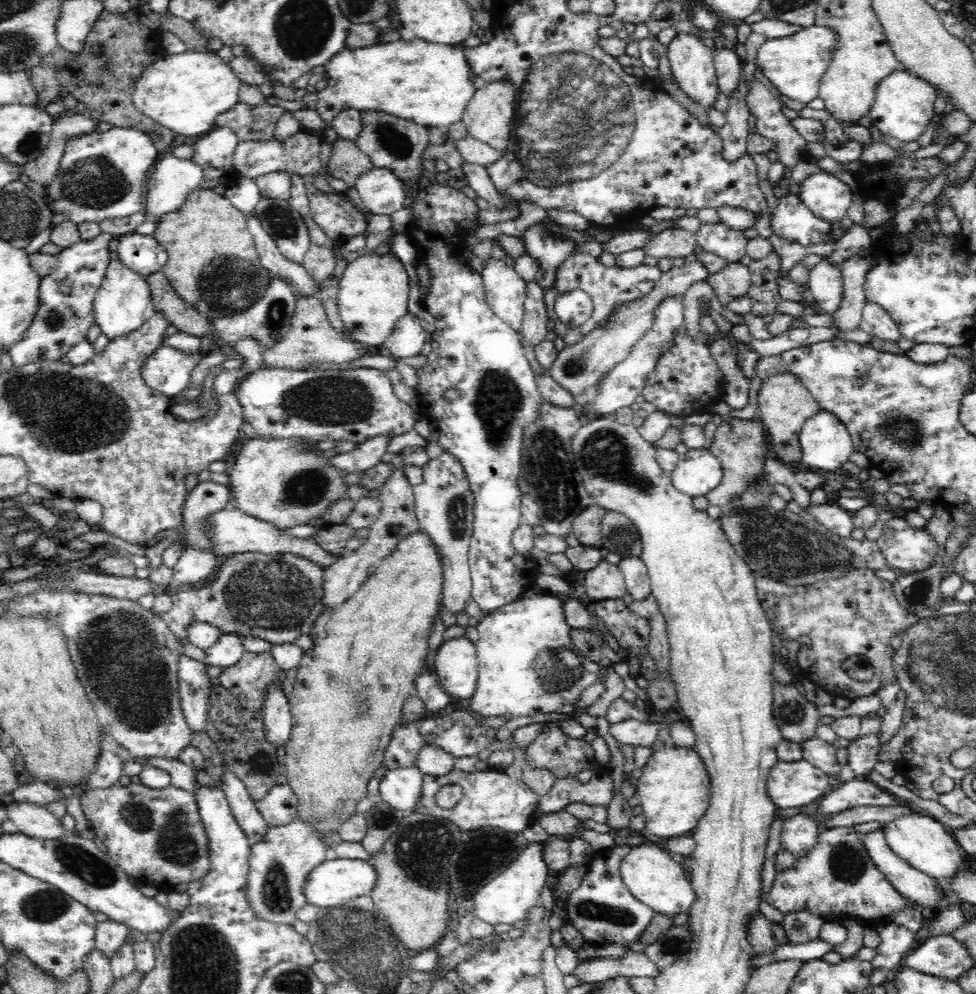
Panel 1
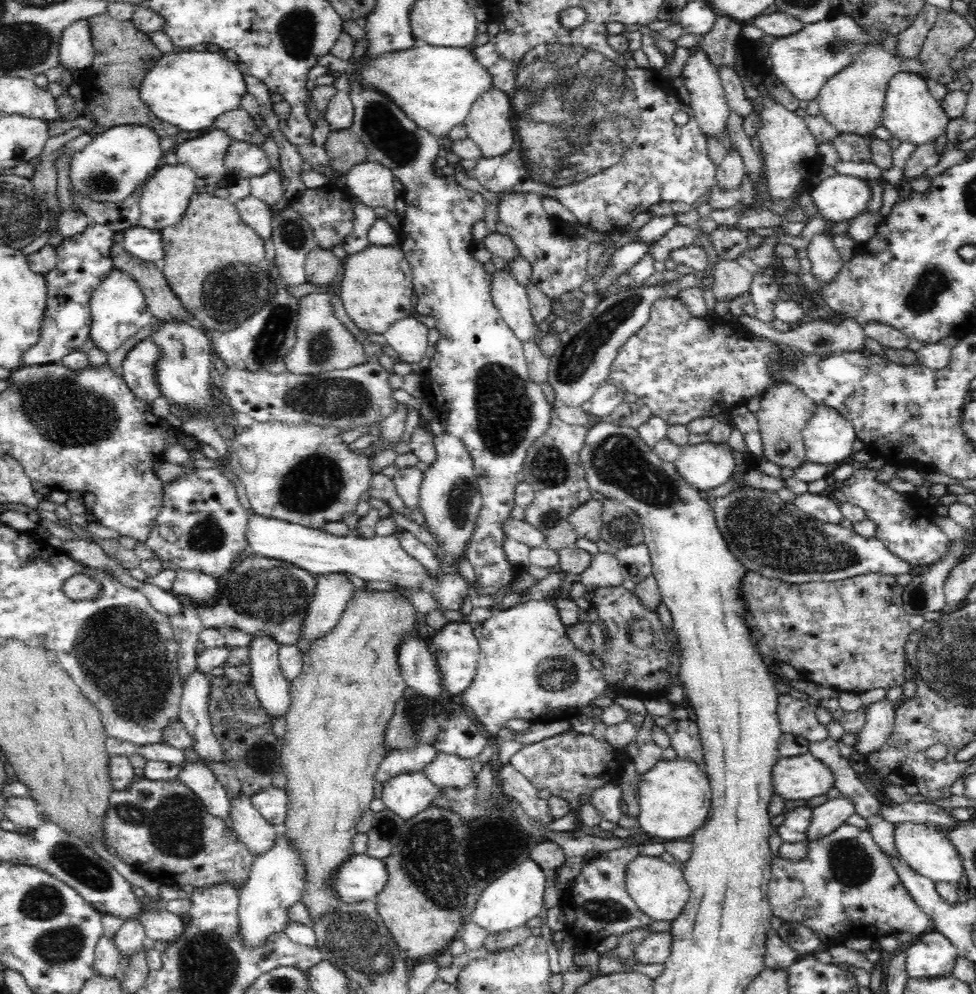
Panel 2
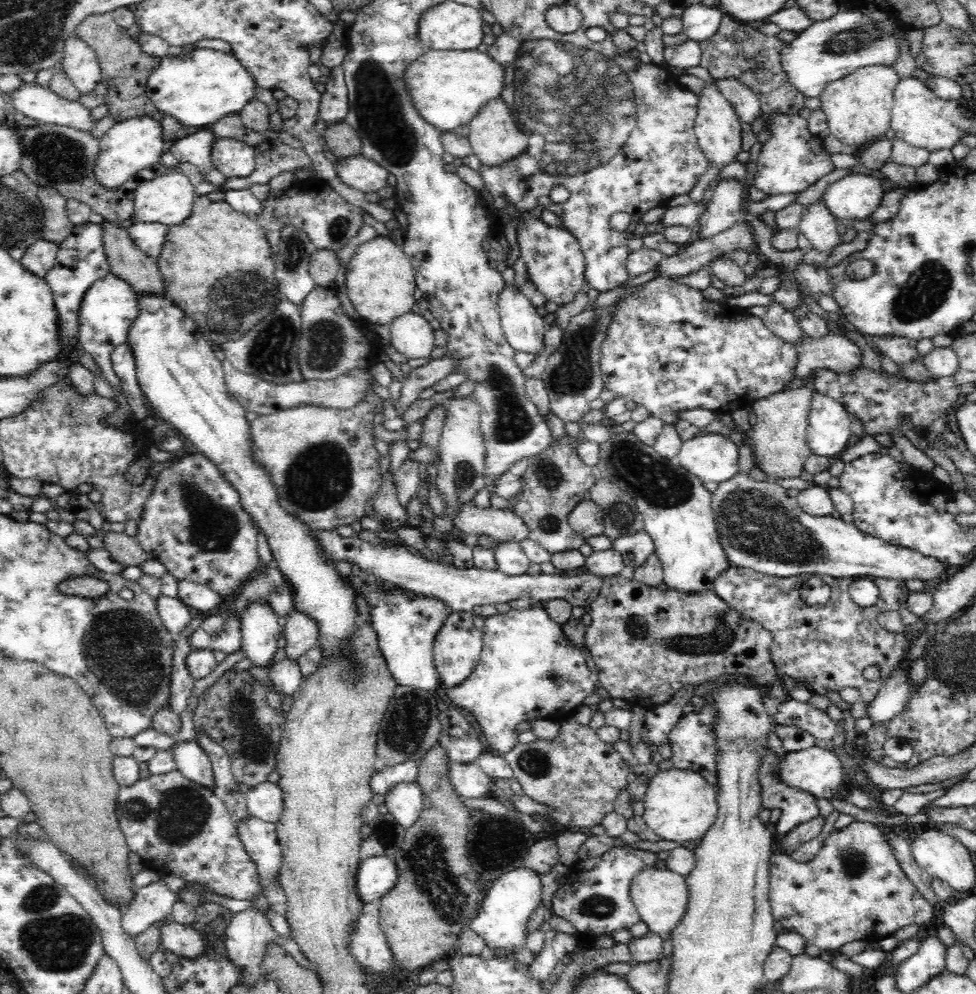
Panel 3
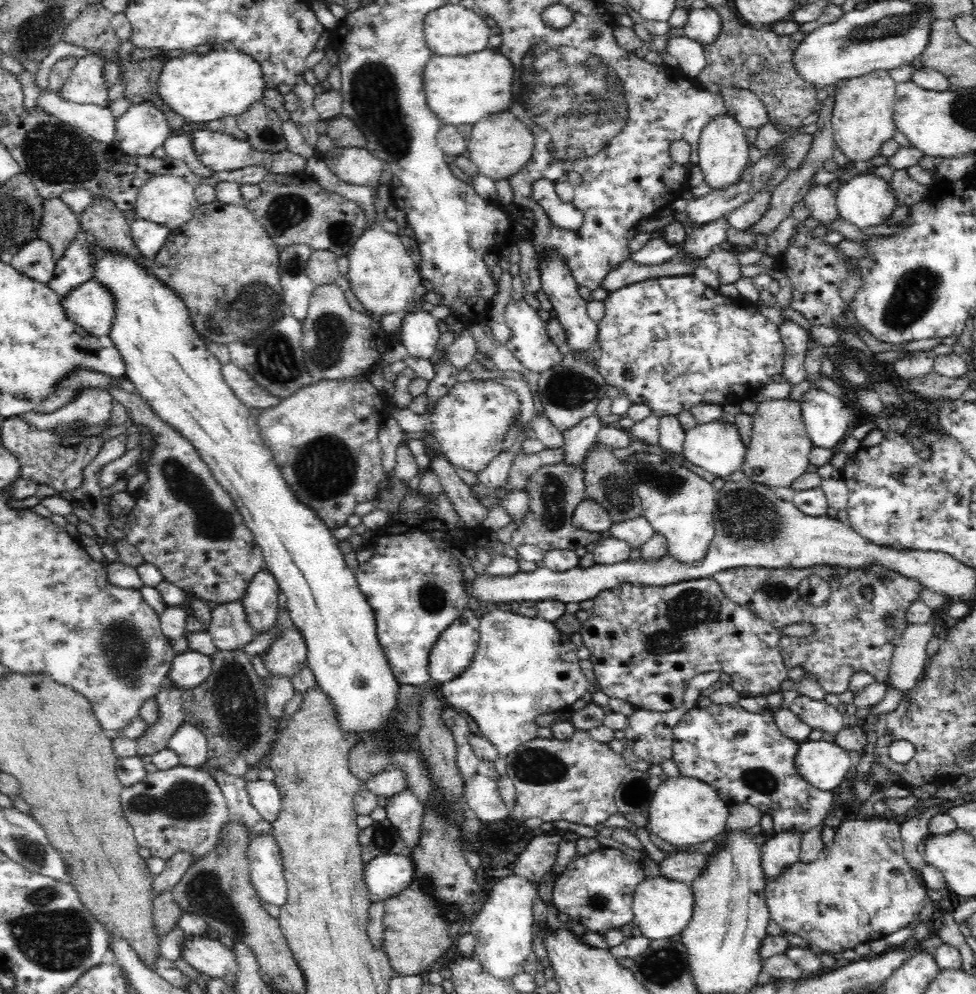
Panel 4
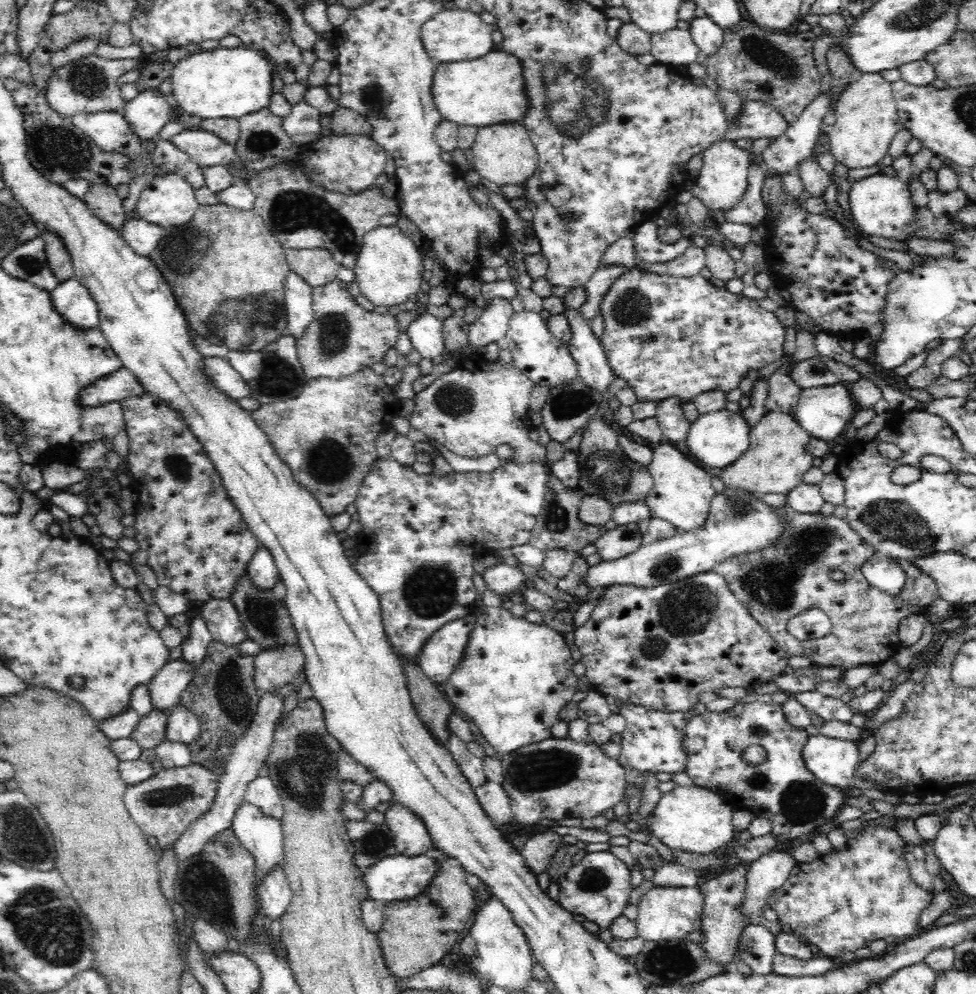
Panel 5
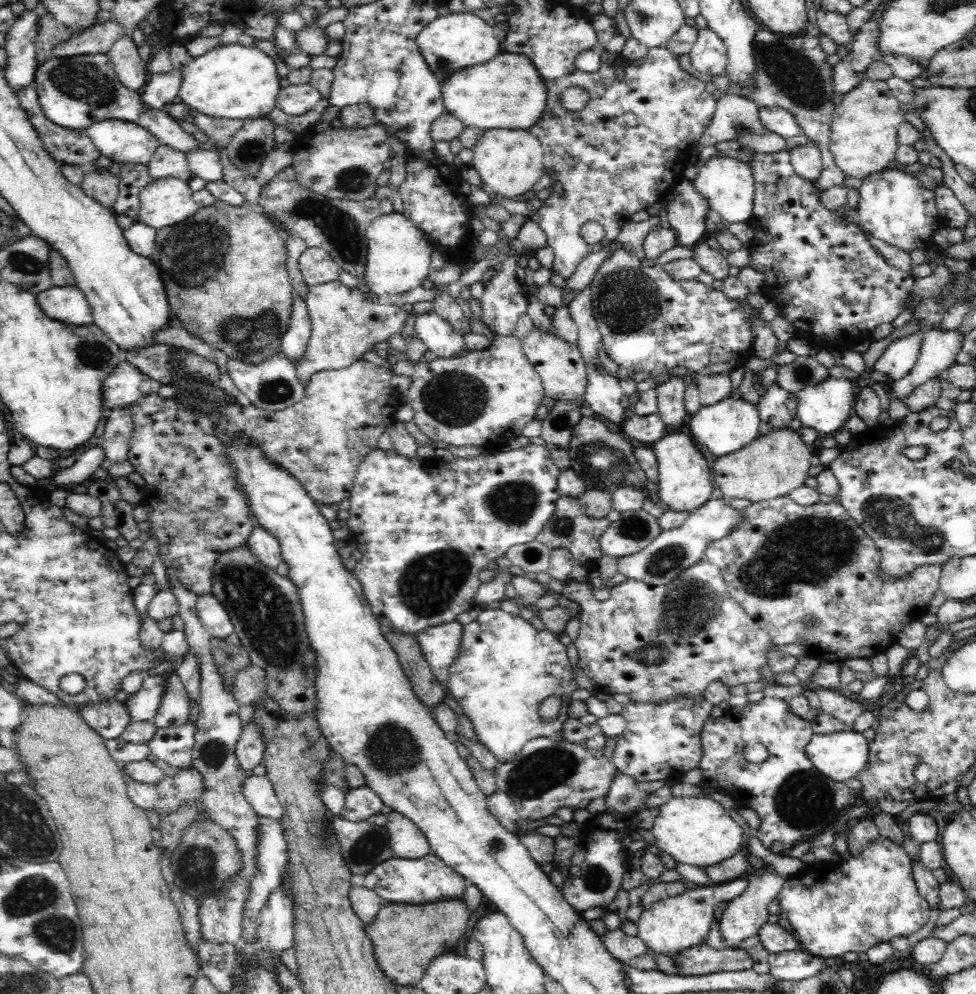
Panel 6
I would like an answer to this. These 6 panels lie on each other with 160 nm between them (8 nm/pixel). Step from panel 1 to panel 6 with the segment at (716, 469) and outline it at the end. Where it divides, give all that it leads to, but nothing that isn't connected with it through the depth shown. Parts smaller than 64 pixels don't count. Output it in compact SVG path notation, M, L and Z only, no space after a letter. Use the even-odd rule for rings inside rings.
M724 398L714 406L701 406L692 416L688 428L694 442L708 456L722 458L748 446L759 436L760 415L758 407L743 398Z

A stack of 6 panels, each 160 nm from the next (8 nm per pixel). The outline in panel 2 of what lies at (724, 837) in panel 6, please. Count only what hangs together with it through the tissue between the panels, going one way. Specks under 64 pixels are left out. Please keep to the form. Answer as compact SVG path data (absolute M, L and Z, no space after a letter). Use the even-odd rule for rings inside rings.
M662 758L648 772L640 775L638 786L640 815L637 820L643 834L668 841L686 840L706 823L713 790L708 774L696 762Z

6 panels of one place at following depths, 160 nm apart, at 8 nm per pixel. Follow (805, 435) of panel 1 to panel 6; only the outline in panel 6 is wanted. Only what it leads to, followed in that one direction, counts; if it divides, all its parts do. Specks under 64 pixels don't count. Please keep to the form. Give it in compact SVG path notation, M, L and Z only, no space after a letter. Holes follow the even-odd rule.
M829 377L816 386L806 386L804 390L797 393L797 413L801 424L818 431L822 437L834 436L842 428L848 419L854 415L853 406L856 395L854 395L854 384L848 378Z

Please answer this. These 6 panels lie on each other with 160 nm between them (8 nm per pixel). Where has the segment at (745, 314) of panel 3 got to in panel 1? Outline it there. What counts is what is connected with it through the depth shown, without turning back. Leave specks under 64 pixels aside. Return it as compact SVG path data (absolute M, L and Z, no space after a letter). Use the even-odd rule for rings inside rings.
M684 324L678 328L674 336L673 348L666 350L658 358L656 370L647 375L641 395L647 402L652 403L656 410L669 416L676 414L686 417L691 414L708 413L708 407L722 401L724 391L727 390L726 376L718 368L709 346L699 340L691 340Z

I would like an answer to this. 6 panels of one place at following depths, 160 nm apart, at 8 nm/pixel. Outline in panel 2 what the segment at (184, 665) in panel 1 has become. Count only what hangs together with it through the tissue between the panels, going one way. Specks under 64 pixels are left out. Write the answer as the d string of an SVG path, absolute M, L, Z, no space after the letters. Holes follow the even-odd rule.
M194 670L186 682L182 682L183 692L181 694L181 701L179 704L179 718L178 720L184 723L184 728L193 740L193 749L202 761L208 762L223 762L224 749L214 736L211 718L208 710L208 693L210 692L210 676L202 674L199 670Z

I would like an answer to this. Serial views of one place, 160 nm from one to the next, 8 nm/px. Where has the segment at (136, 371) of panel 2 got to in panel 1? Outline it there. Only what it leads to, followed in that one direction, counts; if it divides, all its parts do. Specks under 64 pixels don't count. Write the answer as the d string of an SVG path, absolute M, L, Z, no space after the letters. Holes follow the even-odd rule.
M165 344L146 361L142 375L150 388L173 398L187 389L190 372L203 357L202 352L188 354Z

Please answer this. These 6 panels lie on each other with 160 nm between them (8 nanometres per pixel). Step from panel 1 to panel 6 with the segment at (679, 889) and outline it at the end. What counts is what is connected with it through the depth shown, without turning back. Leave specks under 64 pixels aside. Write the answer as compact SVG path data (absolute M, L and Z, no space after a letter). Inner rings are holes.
M746 878L718 883L713 886L690 887L686 891L668 896L646 906L637 924L637 938L640 938L647 949L660 955L678 955L684 950L707 944L708 934L712 928L714 910L720 902L729 902L740 896L749 886Z

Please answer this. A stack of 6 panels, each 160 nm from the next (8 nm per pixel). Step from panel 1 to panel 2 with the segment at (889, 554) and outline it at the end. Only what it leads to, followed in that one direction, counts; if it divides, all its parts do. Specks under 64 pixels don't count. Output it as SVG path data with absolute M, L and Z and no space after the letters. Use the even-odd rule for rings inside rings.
M856 468L854 473L840 483L848 501L864 509L865 518L876 524L875 538L881 540L896 557L910 563L914 568L926 568L952 550L951 538L932 520L929 512L915 511L904 493L895 492L888 483L878 482L880 470Z

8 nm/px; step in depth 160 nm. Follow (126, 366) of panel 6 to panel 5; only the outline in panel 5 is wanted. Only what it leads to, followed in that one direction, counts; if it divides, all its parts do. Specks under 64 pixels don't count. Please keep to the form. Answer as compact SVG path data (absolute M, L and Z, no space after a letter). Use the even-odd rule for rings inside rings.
M126 368L112 371L108 377L99 379L80 394L82 406L100 406L112 402L122 402L129 397L138 397L147 391Z

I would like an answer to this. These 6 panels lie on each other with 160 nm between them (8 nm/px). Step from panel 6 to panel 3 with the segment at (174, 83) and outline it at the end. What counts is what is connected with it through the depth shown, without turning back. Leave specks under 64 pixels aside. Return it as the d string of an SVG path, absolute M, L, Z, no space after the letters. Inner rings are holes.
M136 116L117 122L100 139L98 158L94 164L96 181L108 189L120 186L126 179L134 176L139 170L150 168L155 162L160 161L160 156L167 149L162 136L162 126L158 120L150 116Z

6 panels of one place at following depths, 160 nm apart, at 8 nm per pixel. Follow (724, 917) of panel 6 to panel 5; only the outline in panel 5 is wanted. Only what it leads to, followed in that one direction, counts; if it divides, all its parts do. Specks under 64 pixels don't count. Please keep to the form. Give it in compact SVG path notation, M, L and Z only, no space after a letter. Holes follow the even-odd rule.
M771 850L754 862L748 863L746 872L746 890L743 900L743 914L752 925L762 925L774 936L782 932L777 921L768 922L764 910L768 907L768 898L780 889L794 870L798 862L792 852Z

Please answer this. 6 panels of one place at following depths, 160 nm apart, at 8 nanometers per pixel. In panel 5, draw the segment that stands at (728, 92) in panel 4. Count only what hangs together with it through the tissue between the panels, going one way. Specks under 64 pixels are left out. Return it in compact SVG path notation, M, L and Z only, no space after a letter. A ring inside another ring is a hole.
M746 100L742 106L743 112L737 120L726 129L725 140L739 138L769 138L782 136L789 123L782 117L778 109L761 100Z

